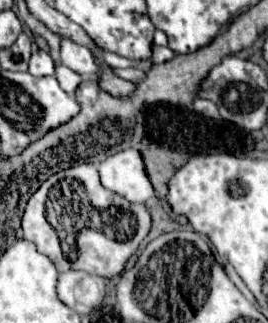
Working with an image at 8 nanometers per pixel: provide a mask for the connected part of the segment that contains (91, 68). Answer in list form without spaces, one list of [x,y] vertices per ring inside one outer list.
[[[61,37],[61,63],[87,79],[95,77],[95,73],[99,71],[93,53],[87,47],[77,45],[67,37]]]

